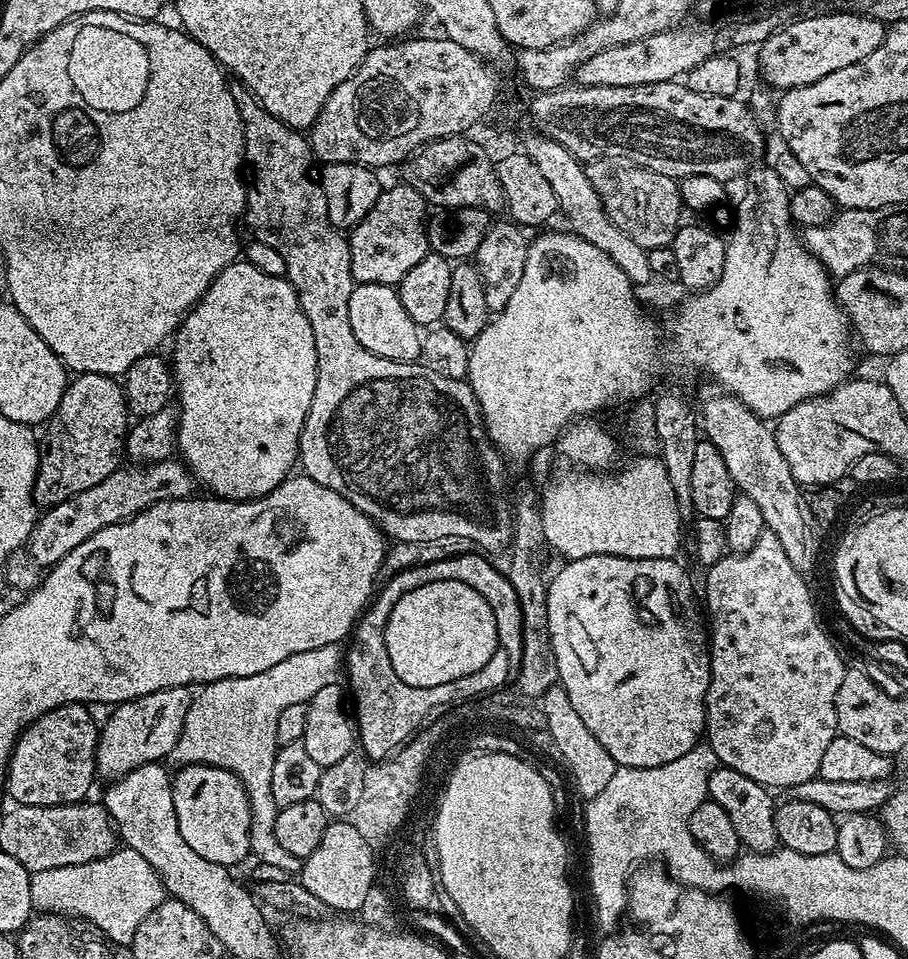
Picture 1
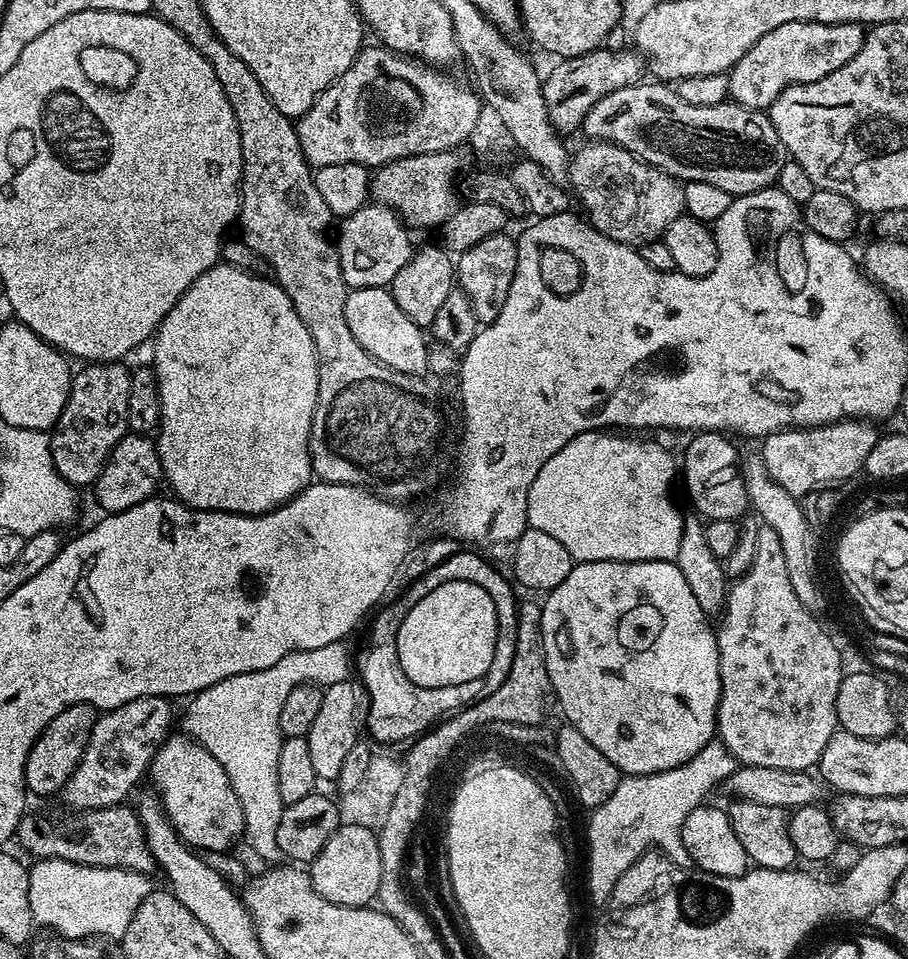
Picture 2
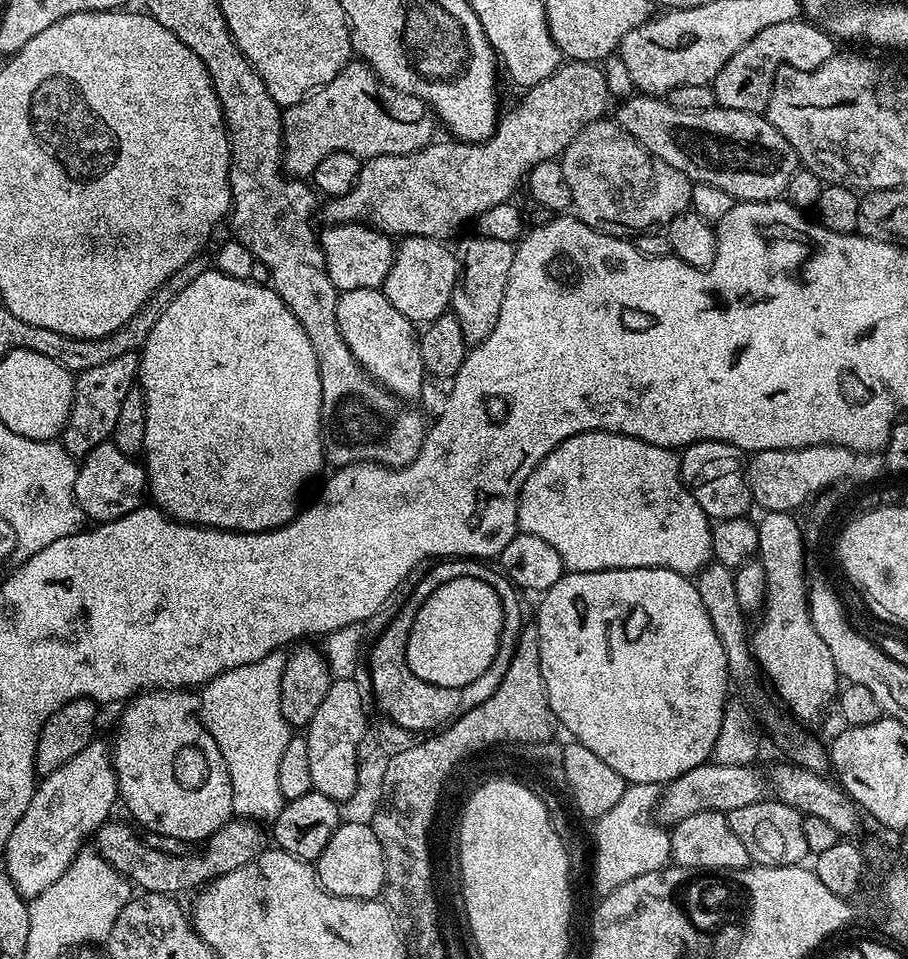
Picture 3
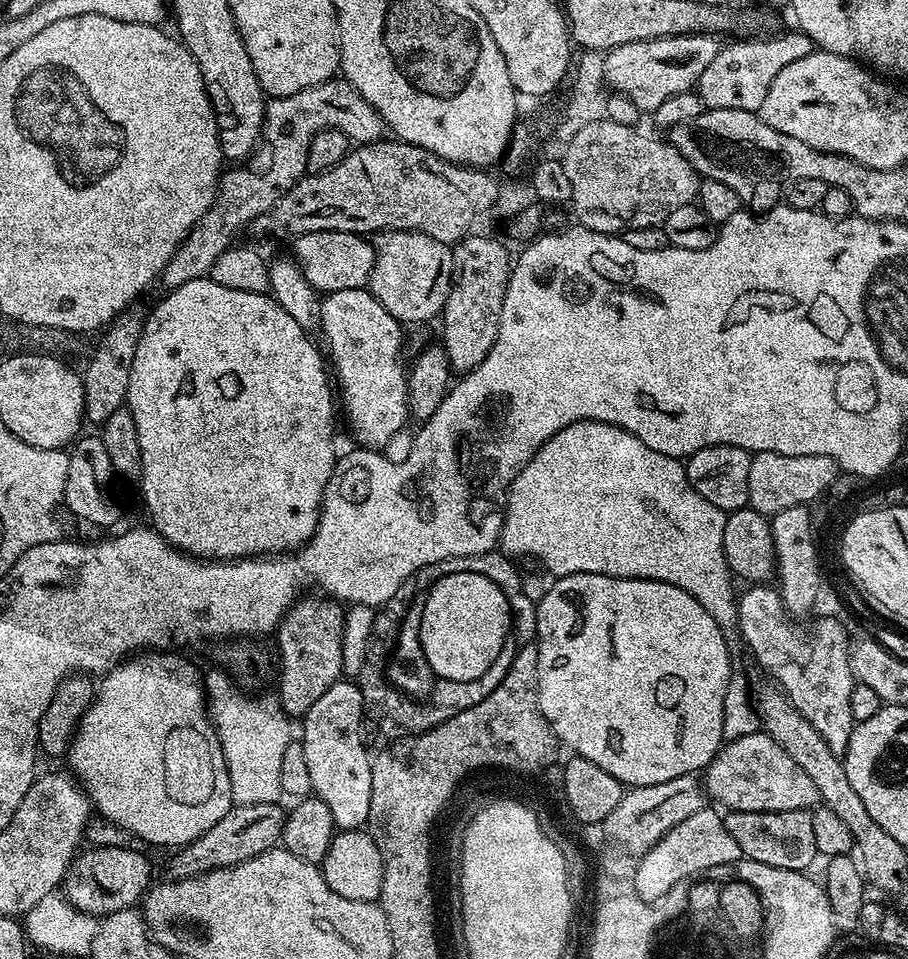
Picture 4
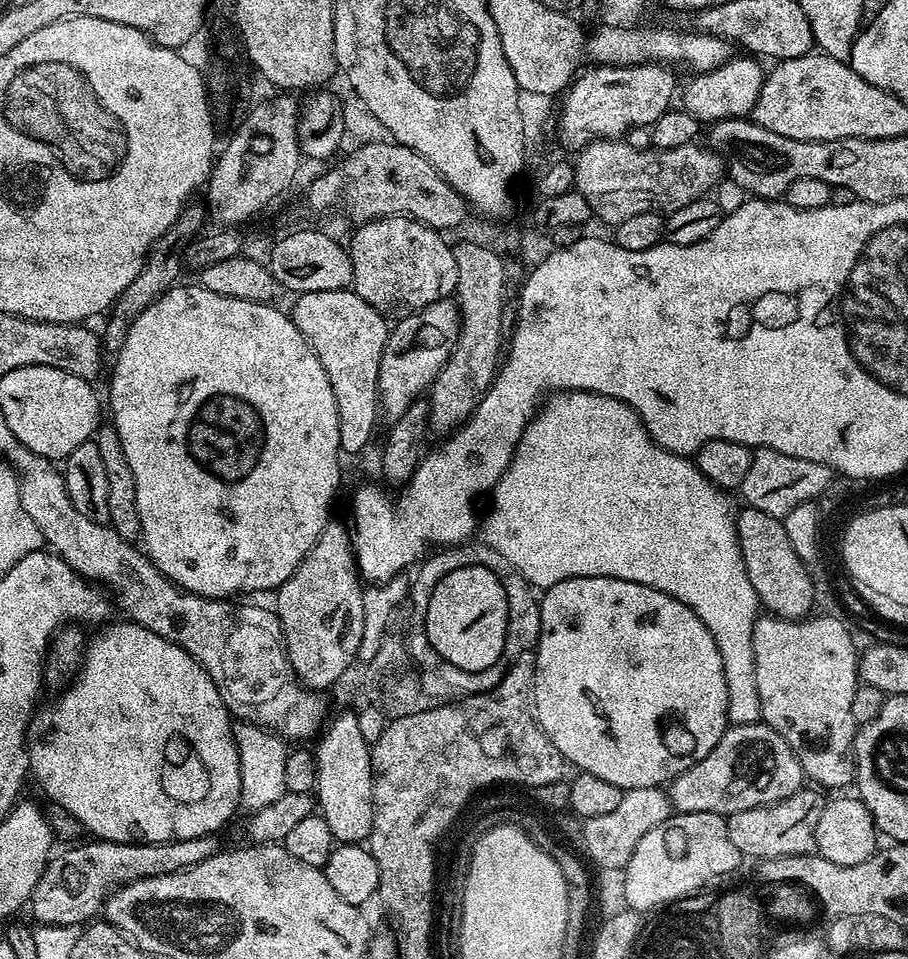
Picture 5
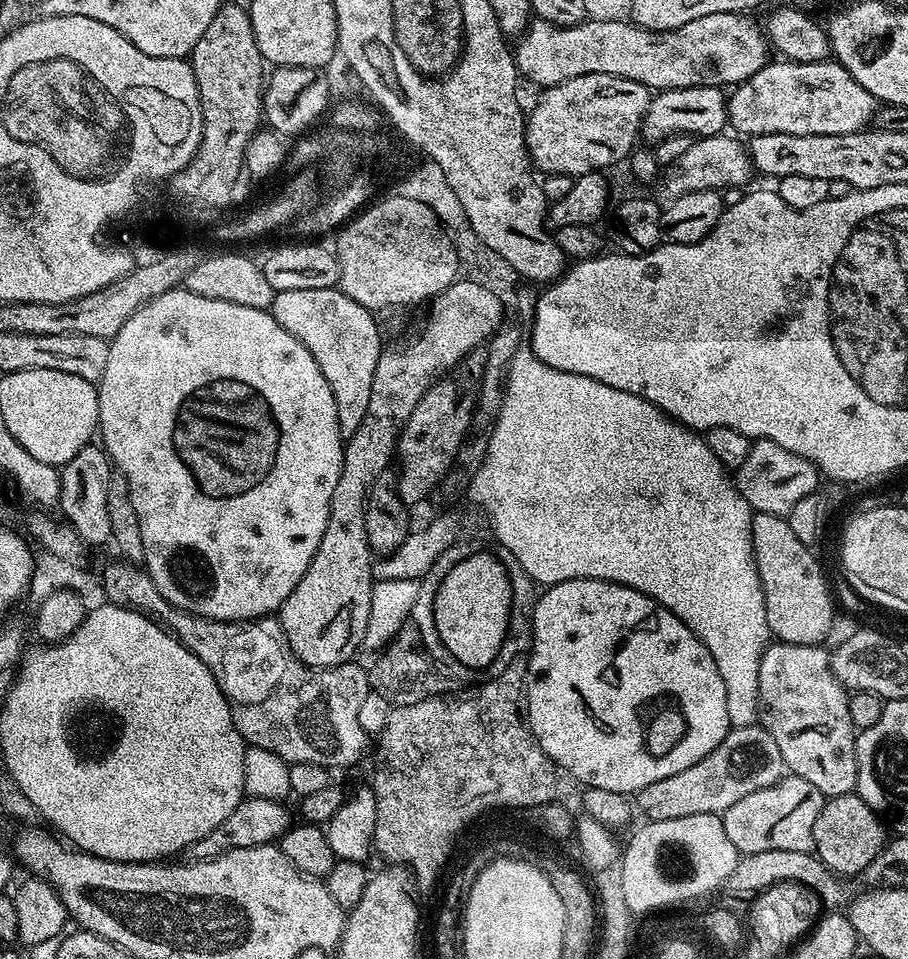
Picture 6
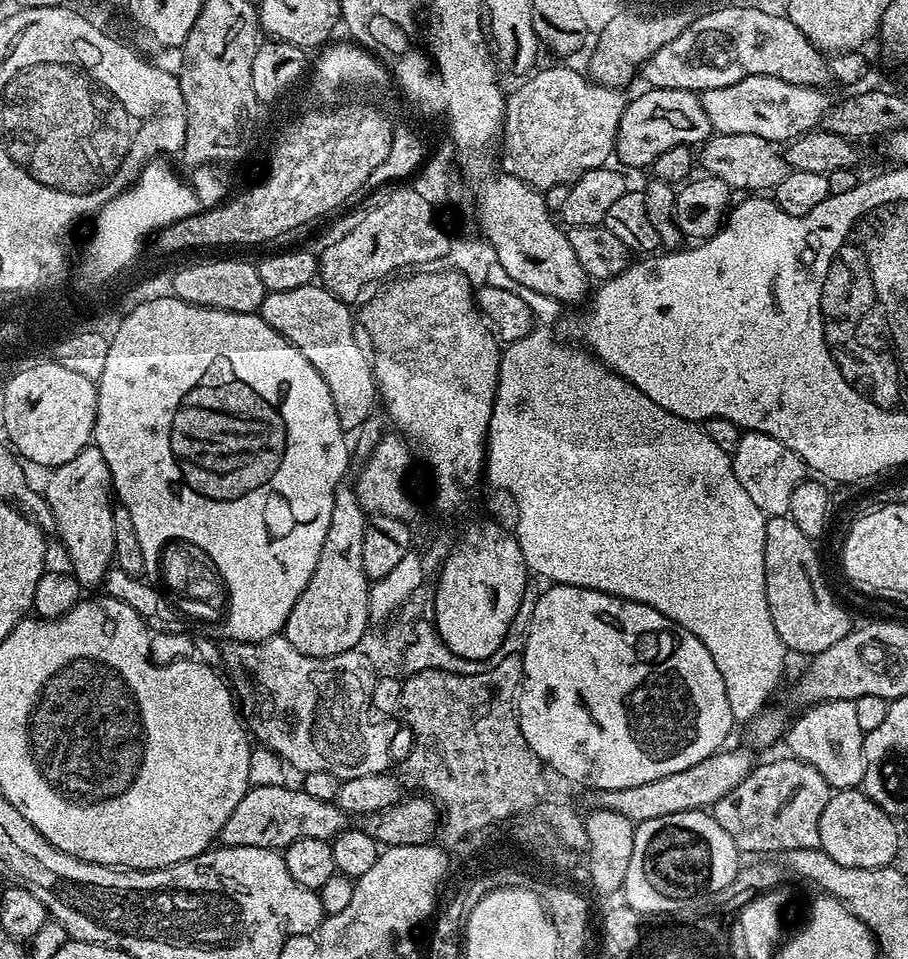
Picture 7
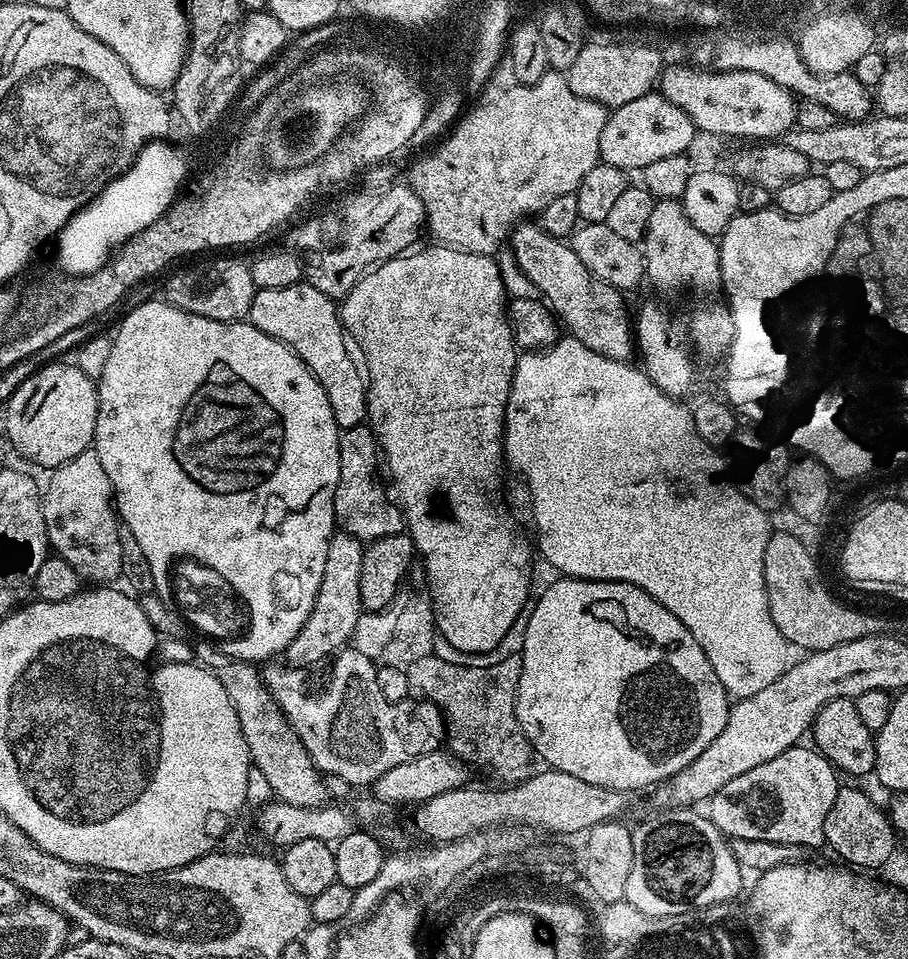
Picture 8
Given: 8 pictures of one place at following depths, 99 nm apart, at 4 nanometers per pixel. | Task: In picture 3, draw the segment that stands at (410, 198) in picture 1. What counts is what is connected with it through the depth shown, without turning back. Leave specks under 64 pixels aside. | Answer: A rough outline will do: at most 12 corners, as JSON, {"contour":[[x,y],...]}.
{"contour":[[367,224],[319,233],[337,293],[380,288],[393,237]]}

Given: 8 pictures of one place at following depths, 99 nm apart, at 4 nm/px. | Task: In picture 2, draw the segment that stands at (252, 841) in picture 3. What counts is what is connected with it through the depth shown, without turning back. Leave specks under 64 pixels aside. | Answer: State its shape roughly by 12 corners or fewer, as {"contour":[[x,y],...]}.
{"contour":[[131,807],[26,814],[15,839],[41,860],[152,874]]}

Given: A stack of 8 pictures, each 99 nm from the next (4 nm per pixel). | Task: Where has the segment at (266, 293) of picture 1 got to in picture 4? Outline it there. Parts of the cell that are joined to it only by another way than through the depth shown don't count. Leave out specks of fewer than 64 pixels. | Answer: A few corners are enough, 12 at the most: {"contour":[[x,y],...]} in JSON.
{"contour":[[207,278],[147,313],[150,524],[291,553],[336,465],[325,357]]}

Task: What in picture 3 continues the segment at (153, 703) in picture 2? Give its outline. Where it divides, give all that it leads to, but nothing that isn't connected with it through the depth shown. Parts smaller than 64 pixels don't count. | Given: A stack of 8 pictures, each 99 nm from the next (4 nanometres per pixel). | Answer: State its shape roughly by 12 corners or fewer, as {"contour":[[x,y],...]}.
{"contour":[[93,738],[43,777],[2,850],[31,898],[62,874],[117,803]]}

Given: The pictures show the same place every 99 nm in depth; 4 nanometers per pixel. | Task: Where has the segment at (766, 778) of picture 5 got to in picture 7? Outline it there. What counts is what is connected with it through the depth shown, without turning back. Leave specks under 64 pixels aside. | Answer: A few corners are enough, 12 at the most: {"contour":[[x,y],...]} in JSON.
{"contour":[[725,747],[690,770],[593,791],[592,804],[633,824],[711,809],[752,772]]}

